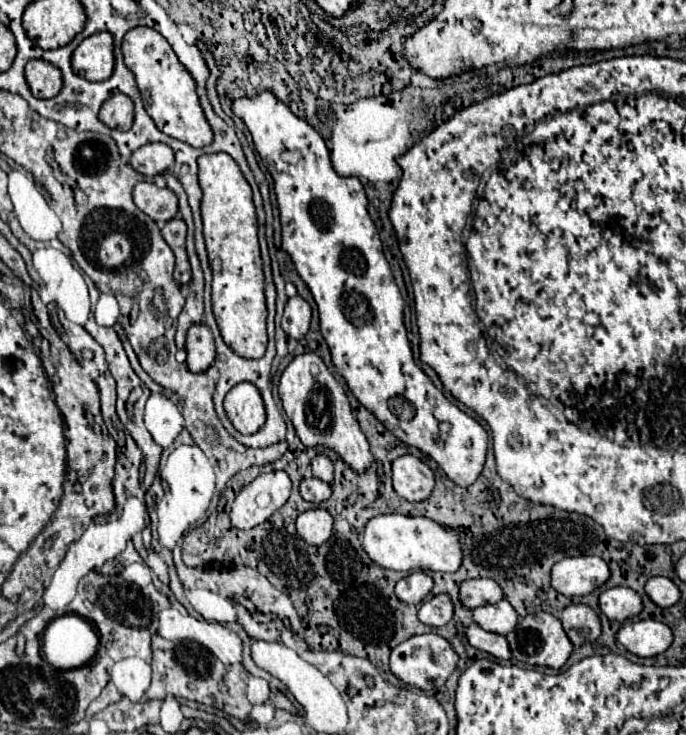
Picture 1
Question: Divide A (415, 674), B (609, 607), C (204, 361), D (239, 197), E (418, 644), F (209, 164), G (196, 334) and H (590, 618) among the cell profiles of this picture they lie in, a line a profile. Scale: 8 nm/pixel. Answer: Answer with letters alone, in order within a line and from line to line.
A E
B
C G
D F
H

